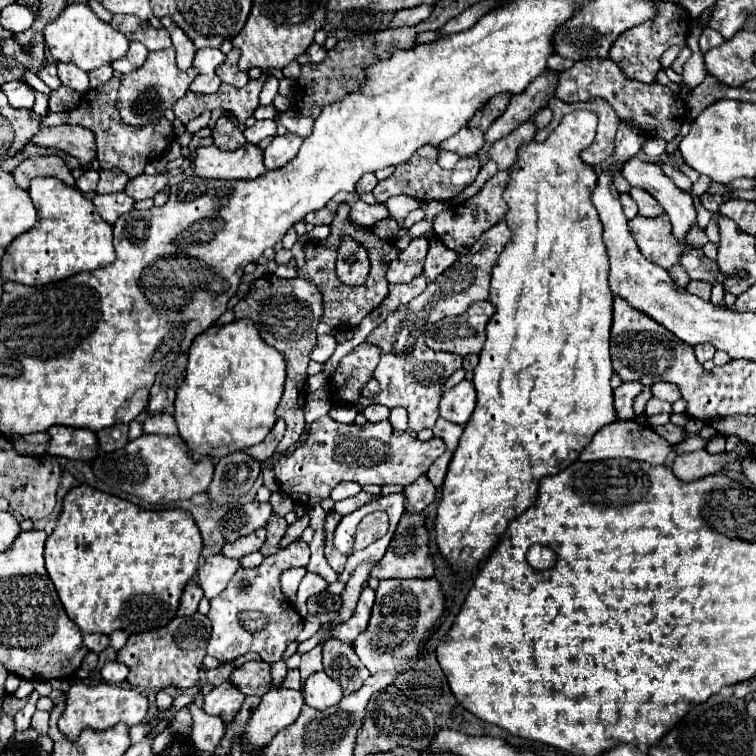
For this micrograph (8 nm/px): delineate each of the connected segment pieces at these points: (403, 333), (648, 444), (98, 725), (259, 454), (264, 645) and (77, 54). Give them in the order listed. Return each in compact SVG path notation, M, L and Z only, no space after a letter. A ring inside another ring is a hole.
M500 221L498 225L494 225L490 231L486 231L488 237L482 237L480 243L476 241L476 245L472 245L472 249L466 253L466 257L458 259L452 267L448 267L436 281L432 281L426 291L422 295L418 295L416 299L412 299L408 305L402 305L398 311L394 311L390 317L386 317L384 323L378 325L376 331L372 331L368 337L366 337L366 343L372 343L376 347L382 349L382 357L380 357L380 363L374 371L374 379L380 381L380 393L376 399L360 399L356 409L362 411L366 405L370 403L380 403L380 405L386 405L386 407L404 407L408 411L408 429L418 433L422 429L432 429L434 423L438 421L438 401L440 401L440 387L444 385L444 381L456 371L462 367L462 357L460 355L454 355L454 353L442 353L442 351L432 351L426 347L424 343L424 337L420 337L424 333L424 329L428 325L432 325L434 321L442 319L442 317L448 317L448 315L460 315L464 313L474 301L484 301L488 299L488 289L490 289L490 271L492 267L496 265L502 249L504 249L504 243L510 241L510 229L506 225L506 221Z
M616 421L616 423L602 427L594 435L590 445L582 451L580 459L582 461L600 461L600 459L610 459L610 457L626 457L626 459L634 459L634 461L646 461L650 465L660 465L660 463L664 463L664 459L670 451L672 451L670 443L664 441L662 437L658 437L650 427L640 425L636 421Z
M74 683L68 689L68 701L62 717L58 719L60 731L68 739L76 739L84 729L94 729L94 731L104 731L110 729L112 725L124 723L124 725L138 725L144 721L148 713L148 699L138 691L130 687L120 687L120 685L84 685L84 683Z
M278 421L278 423L274 425L274 429L270 431L270 435L268 435L260 445L254 445L252 449L246 449L246 453L250 453L252 457L256 457L258 461L264 463L266 459L270 459L270 455L276 453L276 447L278 447L278 443L280 443L280 437L284 437L284 429L286 429L284 421Z
M294 541L286 549L266 557L262 565L254 569L240 569L228 583L224 593L210 599L208 619L212 623L208 655L220 663L232 663L244 653L258 653L264 661L274 663L282 659L286 647L298 637L304 627L304 619L296 613L296 607L288 603L280 591L278 577L282 571L292 567L306 567L310 549L304 541ZM240 583L246 583L244 587Z
M70 3L50 25L46 25L44 39L56 63L74 63L86 73L102 65L110 65L128 51L128 39L108 23L100 21L86 3Z

